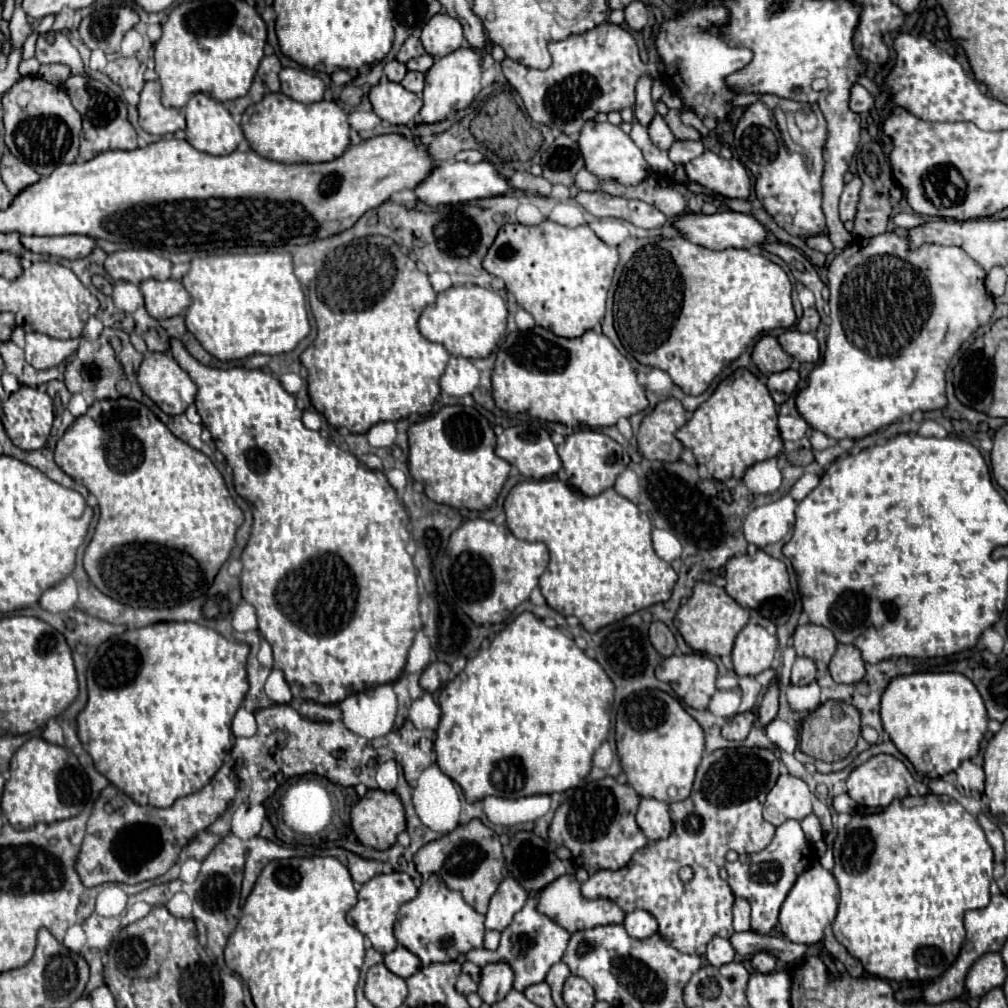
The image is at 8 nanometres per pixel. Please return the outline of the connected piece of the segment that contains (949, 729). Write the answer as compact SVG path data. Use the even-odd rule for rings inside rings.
M919 672L909 676L897 676L887 686L881 700L881 720L885 732L891 736L893 744L903 756L915 766L917 774L929 778L941 778L959 768L963 760L973 758L979 752L981 740L987 732L987 710L971 680L959 672Z

